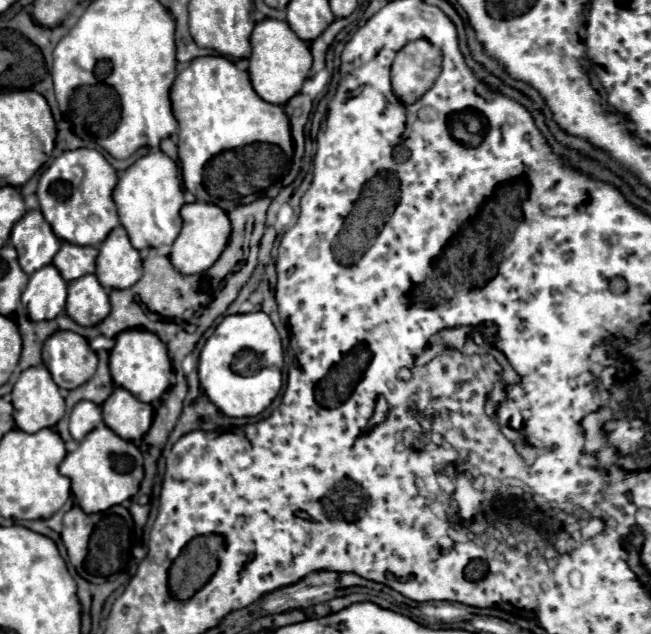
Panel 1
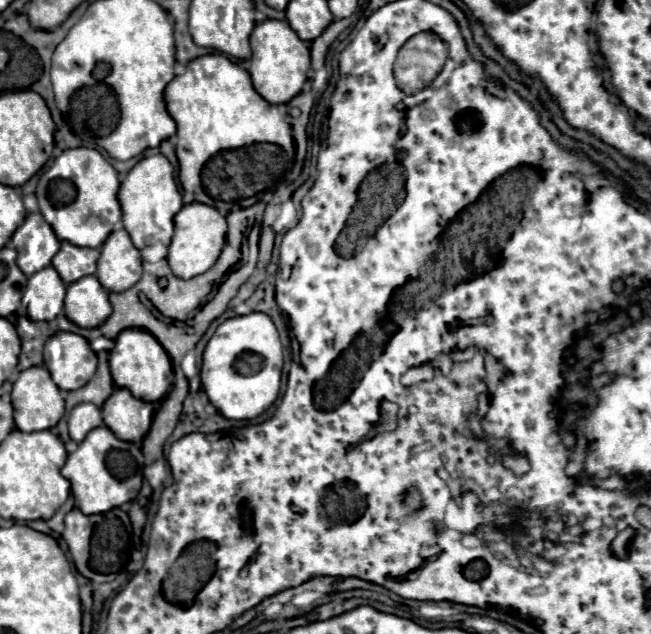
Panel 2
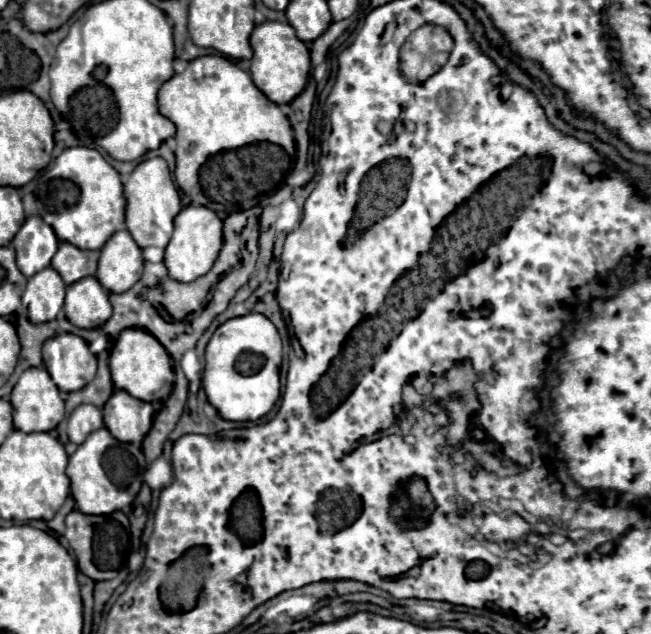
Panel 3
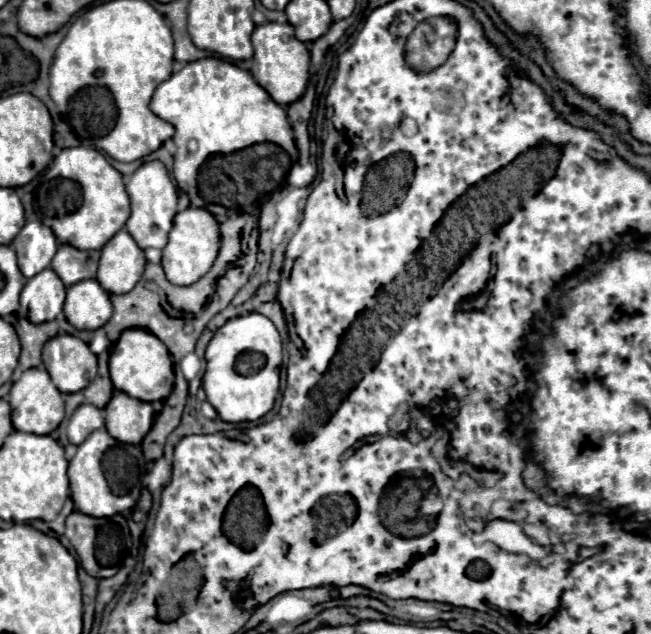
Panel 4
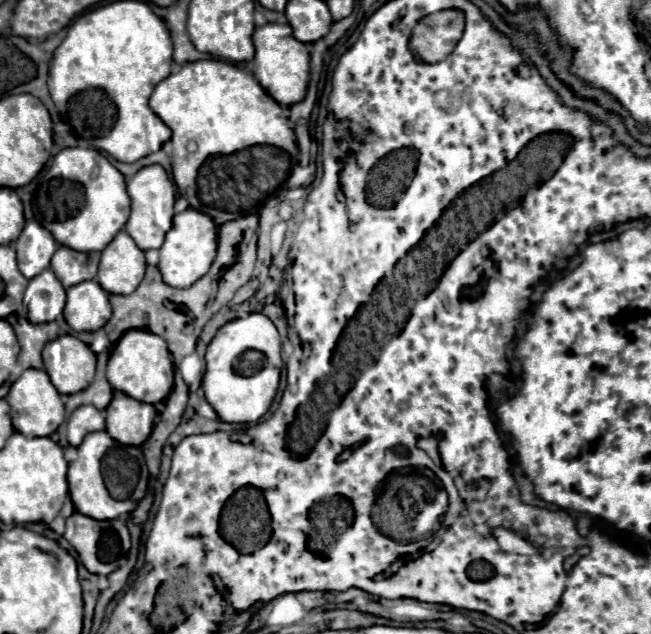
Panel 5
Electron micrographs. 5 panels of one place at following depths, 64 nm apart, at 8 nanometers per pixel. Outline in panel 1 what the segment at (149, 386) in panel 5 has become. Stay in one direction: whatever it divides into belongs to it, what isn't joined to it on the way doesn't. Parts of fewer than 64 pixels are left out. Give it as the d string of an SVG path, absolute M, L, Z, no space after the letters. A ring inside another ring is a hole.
M124 330L116 336L116 346L110 352L110 372L116 386L128 388L128 392L132 392L138 400L154 402L162 398L162 394L170 386L172 362L170 362L166 344L154 332Z

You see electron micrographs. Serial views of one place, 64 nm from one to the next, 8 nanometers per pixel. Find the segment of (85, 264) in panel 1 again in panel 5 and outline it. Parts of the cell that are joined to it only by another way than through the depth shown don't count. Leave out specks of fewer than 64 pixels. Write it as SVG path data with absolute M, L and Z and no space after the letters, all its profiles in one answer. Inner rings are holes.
M60 246L50 262L52 272L56 272L56 278L64 284L64 288L76 286L80 282L92 280L98 270L100 252L76 252L72 248Z

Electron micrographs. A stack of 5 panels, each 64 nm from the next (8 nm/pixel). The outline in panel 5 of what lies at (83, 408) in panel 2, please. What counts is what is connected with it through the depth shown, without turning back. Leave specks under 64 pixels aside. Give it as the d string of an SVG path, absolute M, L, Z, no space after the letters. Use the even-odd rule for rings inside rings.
M92 406L76 408L76 412L72 412L72 416L68 420L68 442L70 442L70 446L78 446L86 434L96 432L96 430L104 430L102 412L92 408Z

